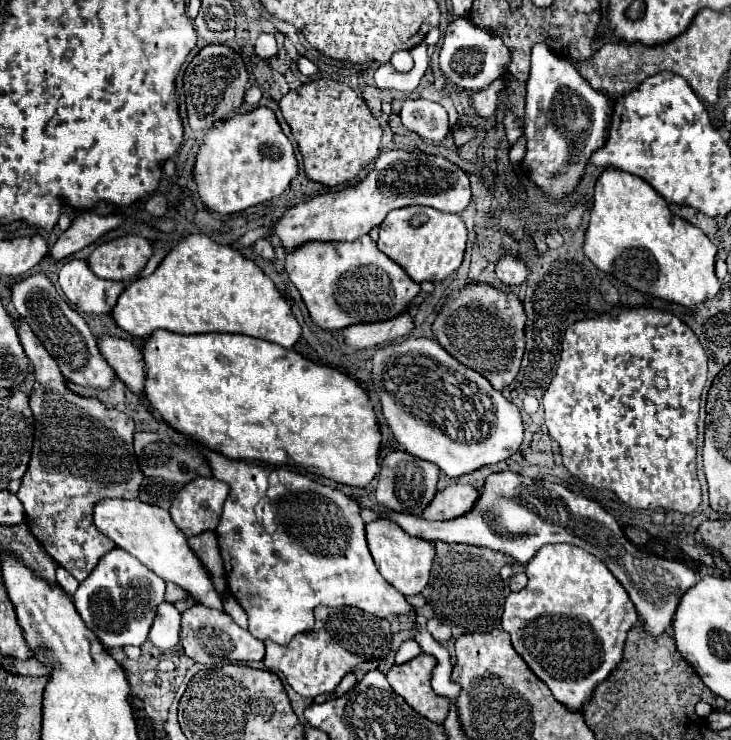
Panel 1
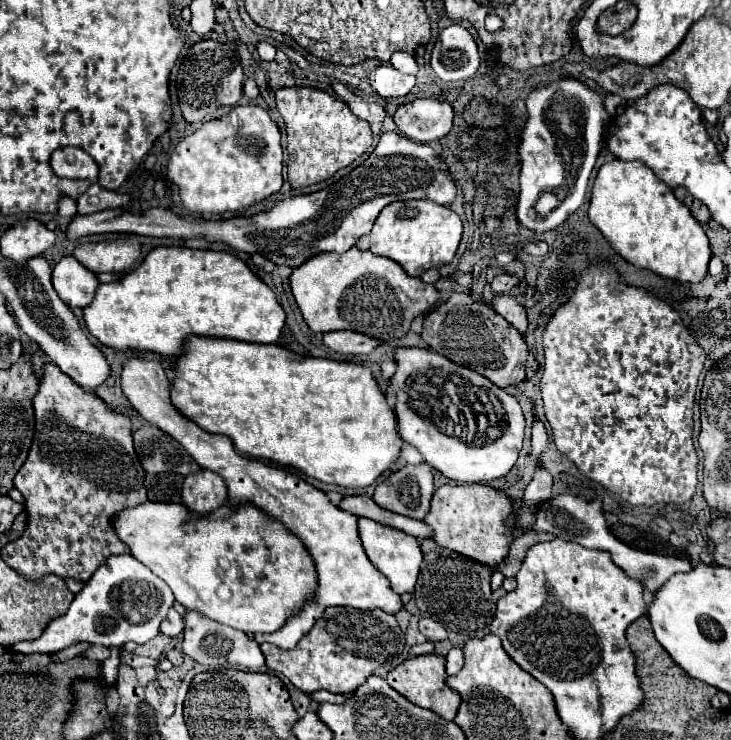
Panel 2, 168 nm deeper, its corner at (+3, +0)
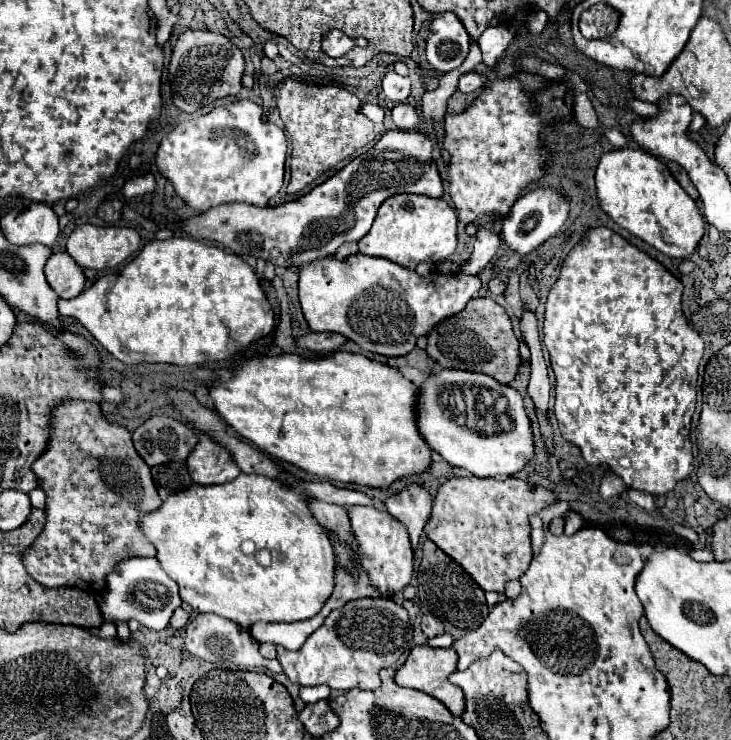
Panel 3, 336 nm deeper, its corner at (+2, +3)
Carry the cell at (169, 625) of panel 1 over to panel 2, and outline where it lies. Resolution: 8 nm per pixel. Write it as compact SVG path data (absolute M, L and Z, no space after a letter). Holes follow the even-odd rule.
M170 608L168 610L168 616L162 620L162 624L160 624L160 634L164 634L164 636L172 636L172 638L176 638L180 632L182 632L182 616L174 610L174 608Z

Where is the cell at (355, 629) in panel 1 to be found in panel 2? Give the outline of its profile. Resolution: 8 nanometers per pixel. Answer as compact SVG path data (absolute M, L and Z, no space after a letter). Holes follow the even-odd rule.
M326 608L324 616L314 628L296 644L292 650L280 650L274 644L262 644L266 666L274 672L284 674L298 690L312 694L328 690L332 694L354 692L376 668L384 666L392 658L406 658L404 632L396 624L396 618L382 612L370 610L360 612L356 608Z

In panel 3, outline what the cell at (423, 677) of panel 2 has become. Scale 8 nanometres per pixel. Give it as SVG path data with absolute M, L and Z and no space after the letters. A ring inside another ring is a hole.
M417 645L411 649L407 661L403 663L403 667L397 669L395 673L395 683L401 687L409 687L409 689L419 689L435 699L439 699L453 715L461 715L465 711L465 697L463 691L453 685L447 677L457 669L457 653L453 647L449 649L435 649L429 645Z

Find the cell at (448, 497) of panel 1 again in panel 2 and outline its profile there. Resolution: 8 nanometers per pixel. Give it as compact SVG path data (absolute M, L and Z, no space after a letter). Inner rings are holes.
M446 484L434 492L430 512L424 522L434 528L432 540L446 546L458 554L484 562L486 566L496 566L508 554L508 546L514 532L504 530L502 520L512 512L512 502L486 484Z

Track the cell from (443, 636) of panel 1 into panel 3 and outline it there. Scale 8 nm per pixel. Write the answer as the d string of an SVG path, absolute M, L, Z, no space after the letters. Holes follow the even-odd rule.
M429 613L421 617L421 629L423 629L423 633L425 633L427 637L437 637L437 635L445 633L445 631L443 631L443 623L441 623L437 617L429 615Z

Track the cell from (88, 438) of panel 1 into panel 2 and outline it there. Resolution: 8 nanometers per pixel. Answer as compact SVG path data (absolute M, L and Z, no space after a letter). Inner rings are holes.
M44 364L40 388L32 400L32 406L36 414L36 432L28 458L14 478L14 486L24 496L28 522L24 534L16 542L8 542L8 546L2 548L2 558L14 570L24 572L26 578L56 574L60 578L86 582L94 570L108 560L108 556L130 552L128 546L116 536L110 516L128 506L146 502L144 468L132 446L132 422L128 416L108 408L108 404L96 394L82 390L54 364Z

